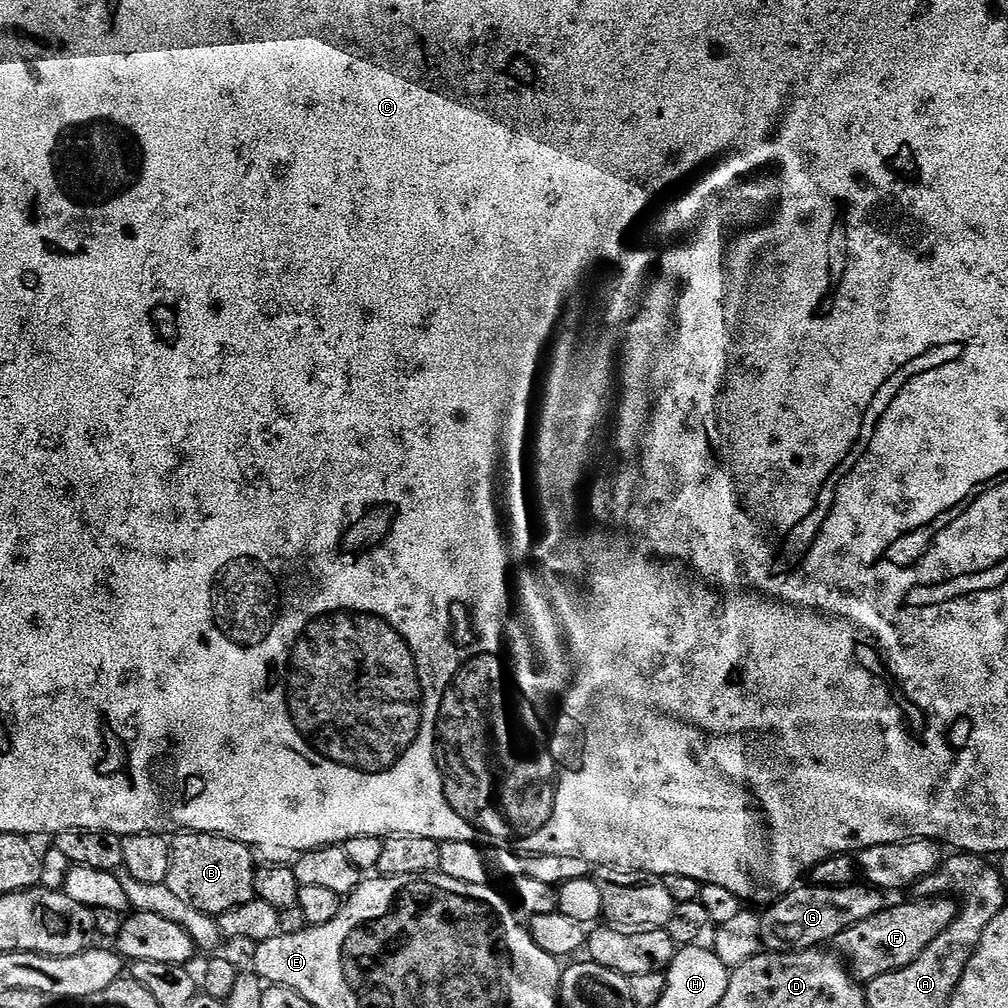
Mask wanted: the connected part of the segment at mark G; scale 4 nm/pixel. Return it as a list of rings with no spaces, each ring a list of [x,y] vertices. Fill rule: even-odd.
[[[852,884],[849,888],[838,888],[840,886],[793,888],[763,913],[763,947],[768,950],[779,949],[781,945],[791,946],[796,950],[818,948],[827,945],[827,940],[828,943],[835,941],[836,936],[842,934],[842,930],[858,922],[866,922],[866,918],[878,914],[886,907],[885,893],[881,889],[860,884]]]

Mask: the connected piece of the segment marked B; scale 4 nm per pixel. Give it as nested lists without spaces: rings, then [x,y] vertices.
[[[180,834],[173,840],[176,841],[170,844],[172,857],[166,883],[179,901],[219,918],[257,899],[258,865],[249,845],[211,834]]]

